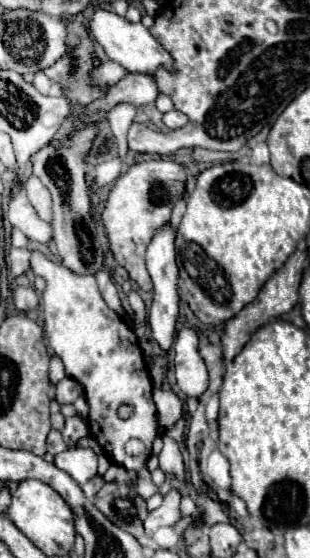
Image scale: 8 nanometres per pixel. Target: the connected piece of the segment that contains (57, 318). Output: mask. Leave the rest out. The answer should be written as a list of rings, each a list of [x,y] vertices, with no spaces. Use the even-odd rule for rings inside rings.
[[[39,250],[31,252],[31,270],[47,282],[47,288],[41,294],[45,336],[53,354],[61,358],[67,376],[85,388],[85,398],[91,406],[87,418],[91,436],[99,442],[111,462],[137,472],[133,488],[139,496],[151,498],[159,488],[151,482],[151,472],[145,464],[151,456],[151,444],[159,434],[159,424],[157,408],[151,398],[153,382],[133,328],[129,328],[127,322],[105,304],[97,290],[95,276],[75,276],[61,264],[51,262]],[[121,404],[133,408],[133,414],[127,420],[117,416]],[[131,438],[139,438],[145,444],[145,450],[139,456],[129,456],[125,452],[125,444]]]

